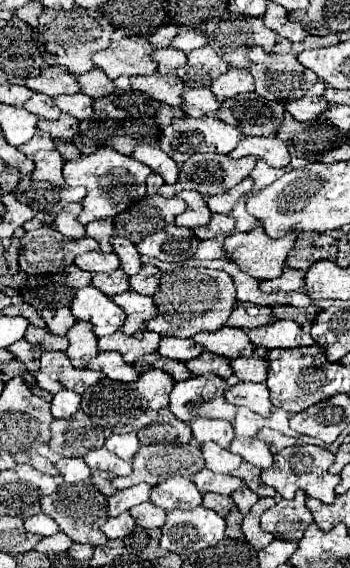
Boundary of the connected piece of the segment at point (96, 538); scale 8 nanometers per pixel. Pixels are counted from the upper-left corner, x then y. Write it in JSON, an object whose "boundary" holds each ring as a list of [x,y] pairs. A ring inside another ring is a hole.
{"boundary":[[[62,483],[62,485],[58,485],[58,489],[52,495],[42,499],[42,511],[46,515],[50,515],[52,519],[56,519],[60,529],[68,537],[72,537],[74,543],[90,543],[92,547],[104,545],[108,541],[106,535],[100,531],[100,527],[108,519],[106,507],[108,507],[106,495],[102,495],[102,491],[98,487],[92,487],[92,483],[78,483],[78,485]]]}

